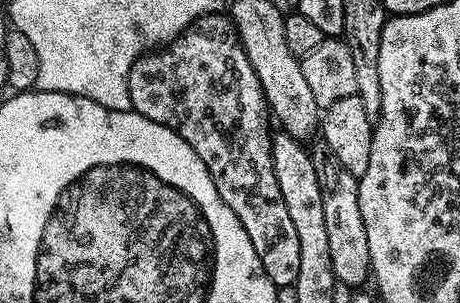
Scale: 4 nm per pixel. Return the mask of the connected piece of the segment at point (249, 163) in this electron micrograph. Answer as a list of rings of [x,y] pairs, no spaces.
[[[214,16],[199,17],[196,25],[173,39],[167,45],[170,47],[163,54],[155,53],[153,56],[143,57],[135,64],[134,70],[130,74],[130,104],[137,114],[142,114],[156,124],[164,124],[176,131],[190,145],[192,152],[196,152],[196,156],[200,156],[200,160],[204,160],[204,168],[208,168],[208,172],[212,176],[212,184],[216,184],[216,192],[220,192],[224,204],[228,204],[228,208],[232,208],[232,212],[236,212],[244,232],[248,232],[248,240],[252,240],[252,248],[256,248],[256,256],[260,256],[260,264],[264,268],[268,280],[272,280],[277,287],[292,286],[296,276],[300,276],[300,239],[296,237],[296,227],[293,226],[292,219],[288,217],[288,208],[284,205],[284,196],[280,196],[280,184],[276,184],[276,172],[270,156],[272,132],[266,128],[266,118],[268,119],[266,98],[262,94],[260,80],[244,52],[242,43],[238,40],[238,32],[235,30],[233,22],[226,16],[222,16],[222,18],[210,17]]]

